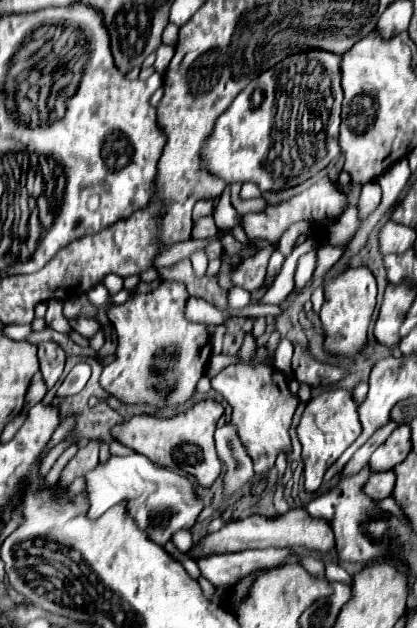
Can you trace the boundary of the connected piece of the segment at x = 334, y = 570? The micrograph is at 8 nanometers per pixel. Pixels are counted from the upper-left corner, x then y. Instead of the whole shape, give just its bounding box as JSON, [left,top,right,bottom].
[325,562,352,585]

